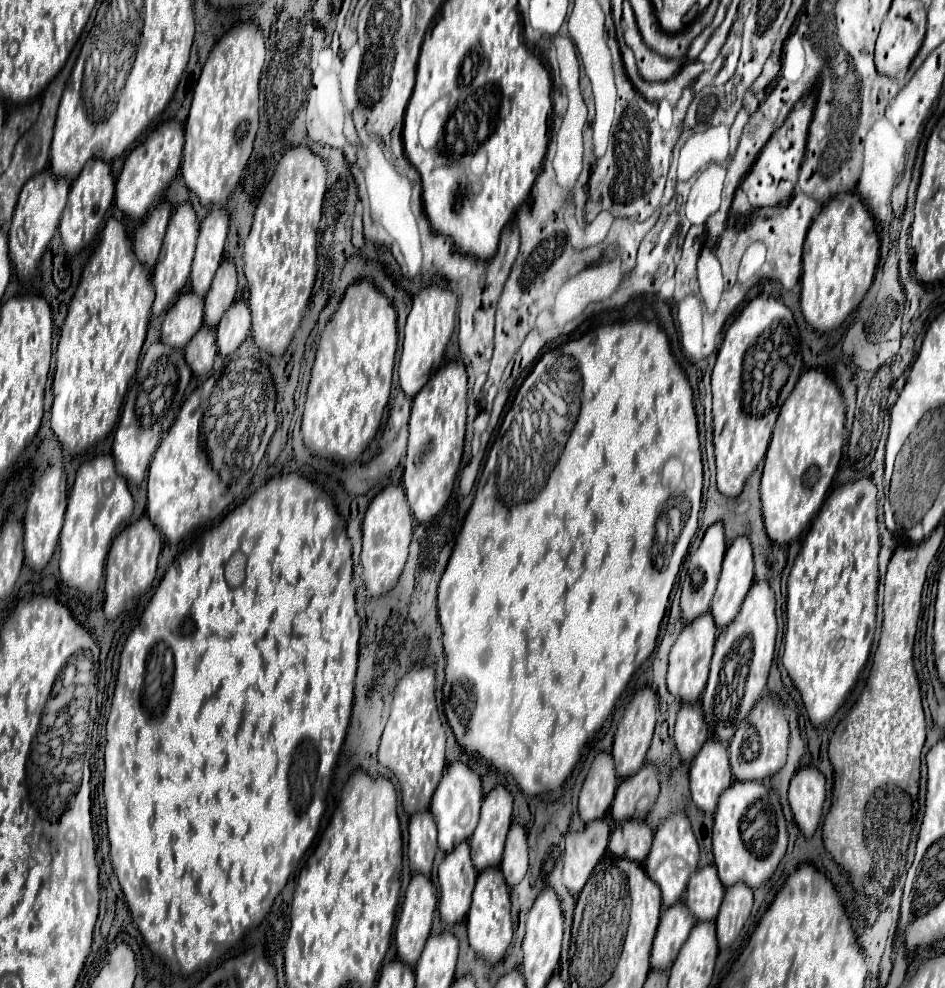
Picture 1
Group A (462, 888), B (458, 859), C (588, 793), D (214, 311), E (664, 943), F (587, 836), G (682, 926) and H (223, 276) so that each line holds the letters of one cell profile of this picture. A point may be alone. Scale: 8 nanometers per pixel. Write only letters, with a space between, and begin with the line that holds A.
A B
C
D H
E G
F

